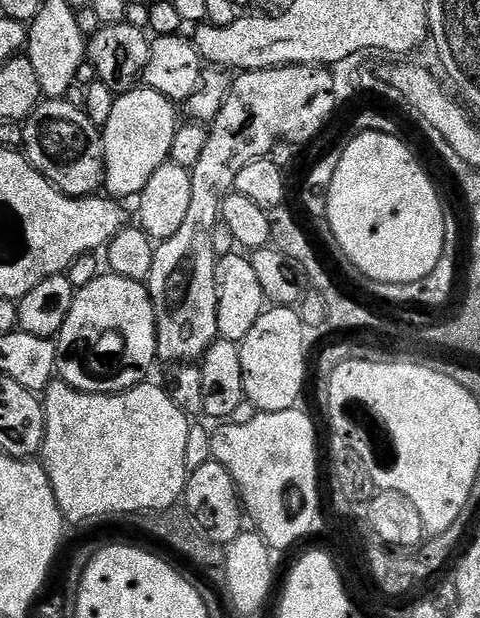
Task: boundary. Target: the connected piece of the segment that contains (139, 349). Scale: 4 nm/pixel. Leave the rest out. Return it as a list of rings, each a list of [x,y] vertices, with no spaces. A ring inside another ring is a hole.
[[[112,271],[100,272],[91,283],[86,283],[85,286],[75,290],[75,298],[73,299],[73,307],[69,307],[69,315],[65,315],[65,323],[61,327],[59,336],[54,338],[55,350],[57,351],[57,359],[55,360],[55,367],[58,376],[64,381],[66,385],[70,385],[72,389],[78,389],[80,393],[124,393],[126,389],[131,389],[135,385],[144,384],[148,380],[147,372],[150,371],[154,365],[157,365],[157,358],[159,352],[157,351],[157,323],[155,322],[155,312],[153,311],[153,303],[151,296],[147,290],[146,284],[142,281],[134,281],[133,279],[123,278],[121,275]],[[113,339],[116,341],[117,349],[113,355],[105,363],[96,363],[97,357],[101,351],[103,341]]]

